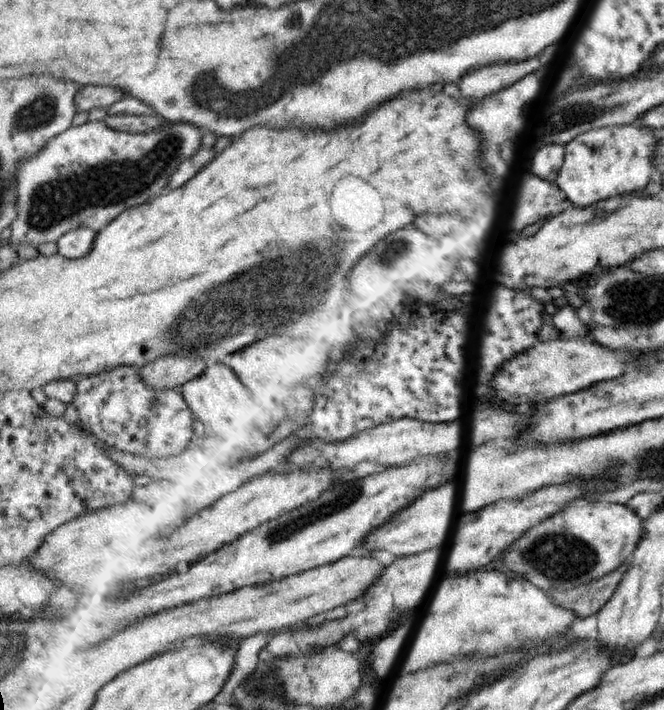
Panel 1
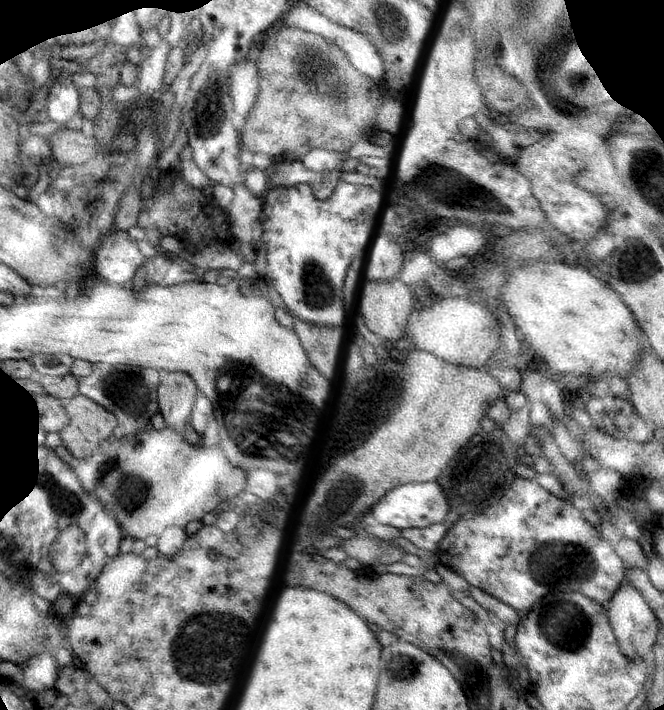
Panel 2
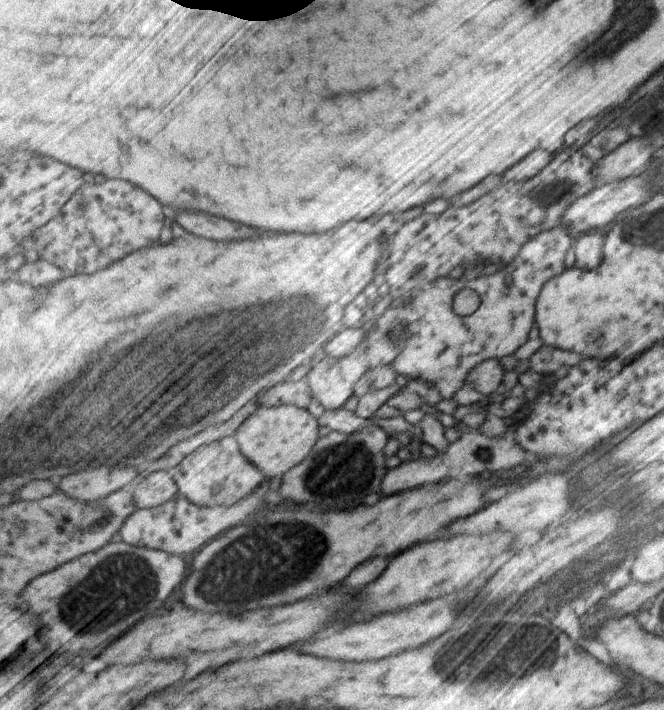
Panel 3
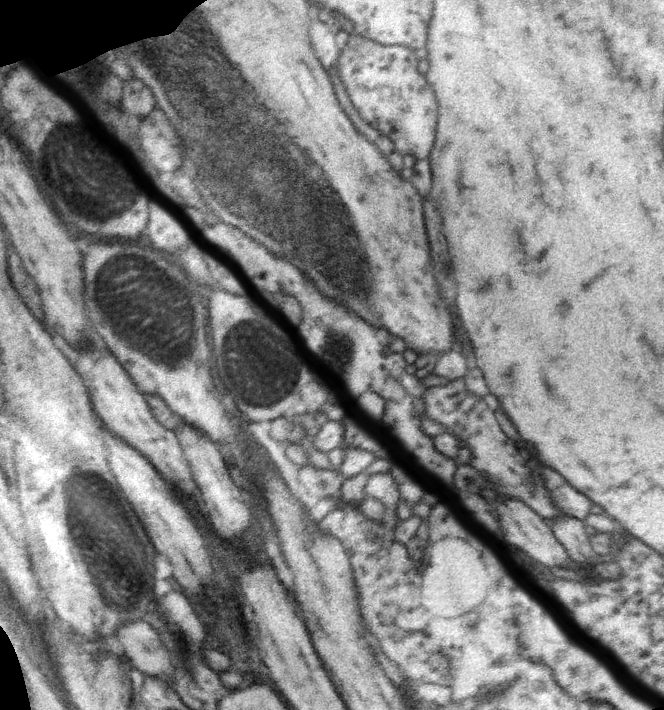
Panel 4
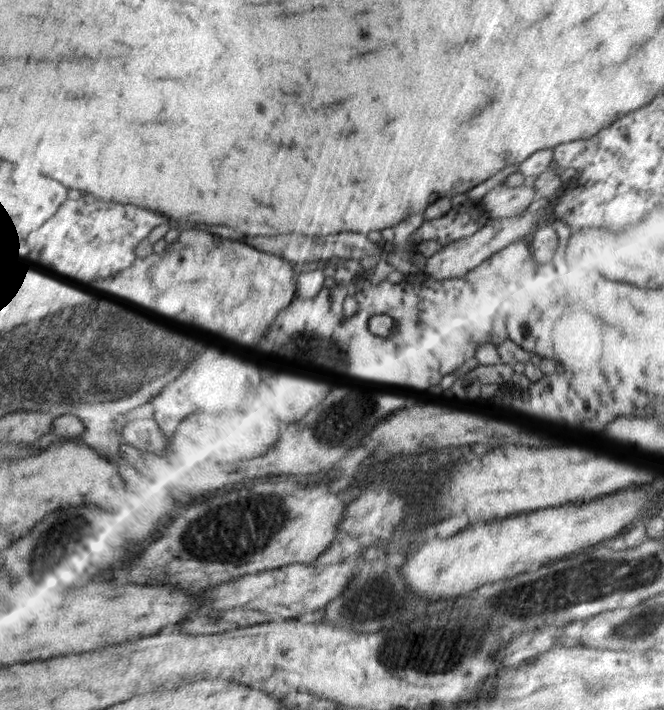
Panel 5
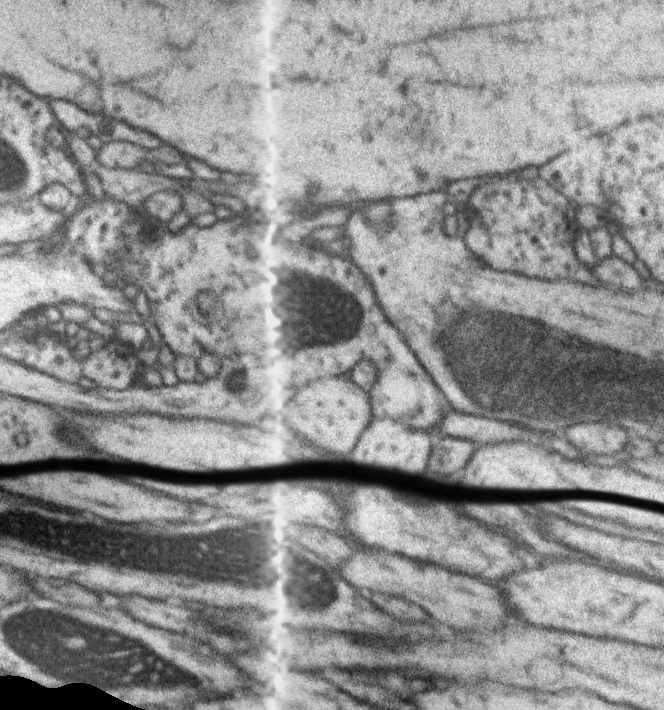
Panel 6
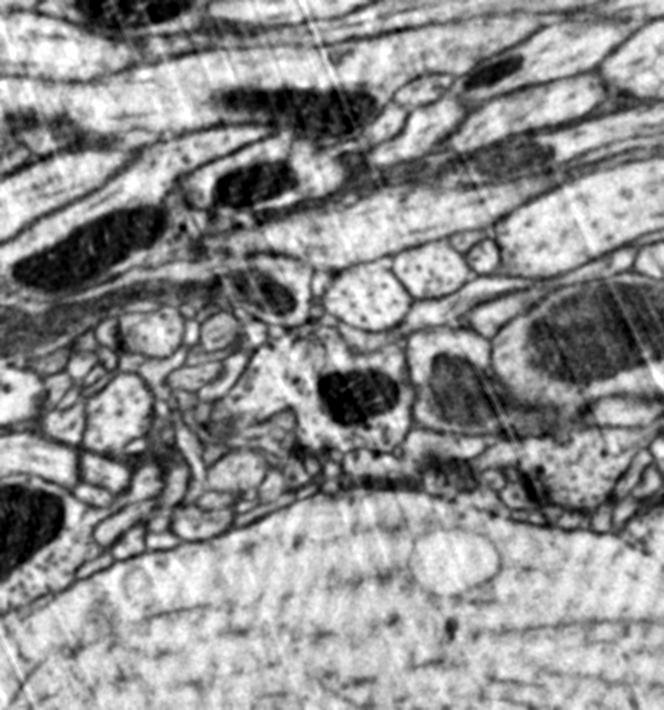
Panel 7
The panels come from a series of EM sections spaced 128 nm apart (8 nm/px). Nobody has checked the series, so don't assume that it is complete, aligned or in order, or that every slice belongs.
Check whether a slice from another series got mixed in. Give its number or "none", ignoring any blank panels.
2

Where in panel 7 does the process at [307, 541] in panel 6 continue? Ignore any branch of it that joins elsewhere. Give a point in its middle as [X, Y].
[383, 126]

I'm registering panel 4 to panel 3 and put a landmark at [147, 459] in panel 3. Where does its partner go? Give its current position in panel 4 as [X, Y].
[212, 199]

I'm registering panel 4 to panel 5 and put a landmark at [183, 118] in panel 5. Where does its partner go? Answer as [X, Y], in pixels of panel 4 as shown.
[524, 148]

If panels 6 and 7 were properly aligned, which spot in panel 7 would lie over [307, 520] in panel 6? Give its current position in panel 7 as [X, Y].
[352, 156]

